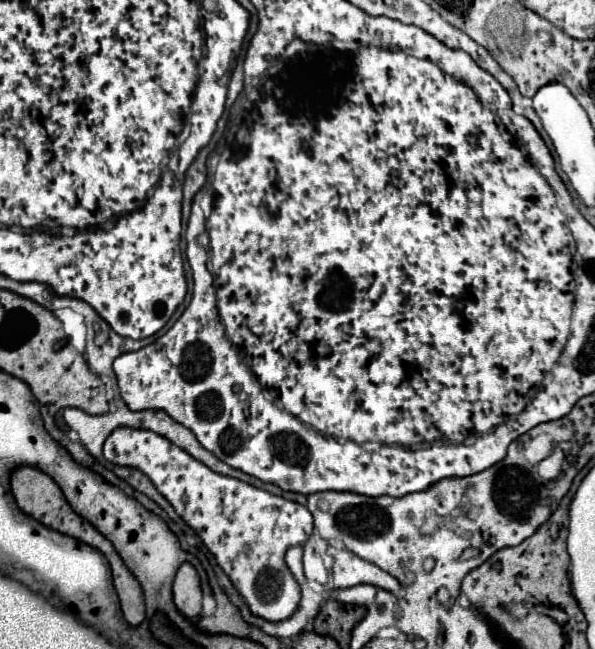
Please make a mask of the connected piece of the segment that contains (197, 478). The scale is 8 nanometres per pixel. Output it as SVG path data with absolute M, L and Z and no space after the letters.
M115 429L105 441L103 455L107 461L111 461L115 465L127 465L127 467L139 469L141 473L145 473L153 481L157 491L175 507L175 511L181 515L181 519L191 529L197 531L197 535L203 539L203 543L215 555L217 563L229 575L235 589L247 601L249 609L255 615L259 615L267 621L283 621L295 613L299 599L301 599L301 593L299 593L299 585L297 585L295 577L291 575L291 571L287 569L287 565L283 561L283 553L291 545L303 545L313 531L313 517L303 505L299 505L295 501L281 499L277 495L271 495L263 489L257 489L249 483L243 483L239 479L223 477L223 475L211 471L209 467L205 467L201 461L193 459L181 447L167 443L167 439L159 437L153 431Z

